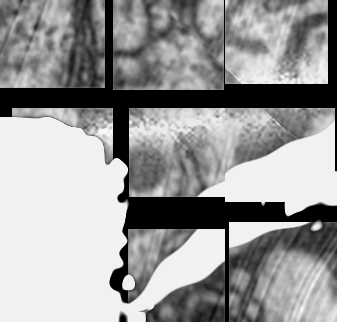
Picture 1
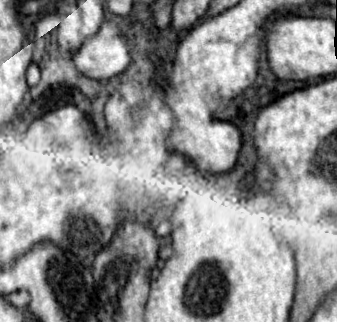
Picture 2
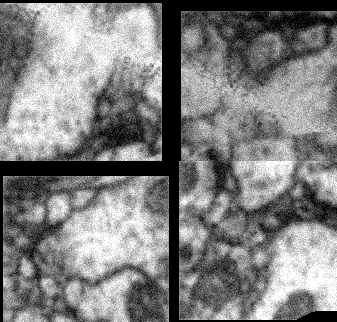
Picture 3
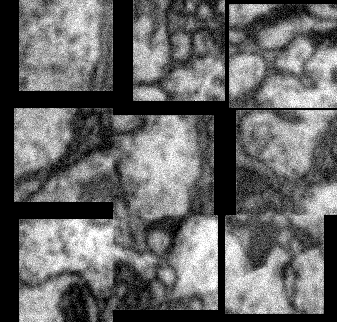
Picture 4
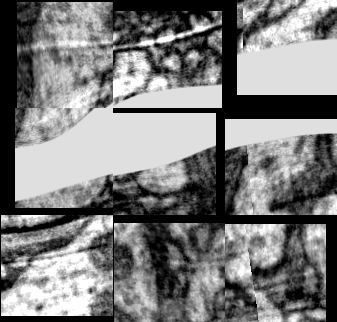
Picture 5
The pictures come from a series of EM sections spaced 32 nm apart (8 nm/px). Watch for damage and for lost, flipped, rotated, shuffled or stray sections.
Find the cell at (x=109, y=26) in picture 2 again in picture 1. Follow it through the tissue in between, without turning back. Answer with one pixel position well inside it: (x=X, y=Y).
(x=117, y=68)

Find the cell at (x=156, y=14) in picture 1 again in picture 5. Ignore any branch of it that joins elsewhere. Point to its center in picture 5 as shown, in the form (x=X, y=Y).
(x=173, y=61)

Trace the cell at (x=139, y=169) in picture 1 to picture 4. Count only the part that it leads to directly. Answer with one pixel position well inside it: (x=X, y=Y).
(x=78, y=231)

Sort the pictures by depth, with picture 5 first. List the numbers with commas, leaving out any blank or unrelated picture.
5, 2, 3, 4, 1

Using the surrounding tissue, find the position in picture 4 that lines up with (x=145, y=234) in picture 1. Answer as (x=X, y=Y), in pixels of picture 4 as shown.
(x=100, y=230)

